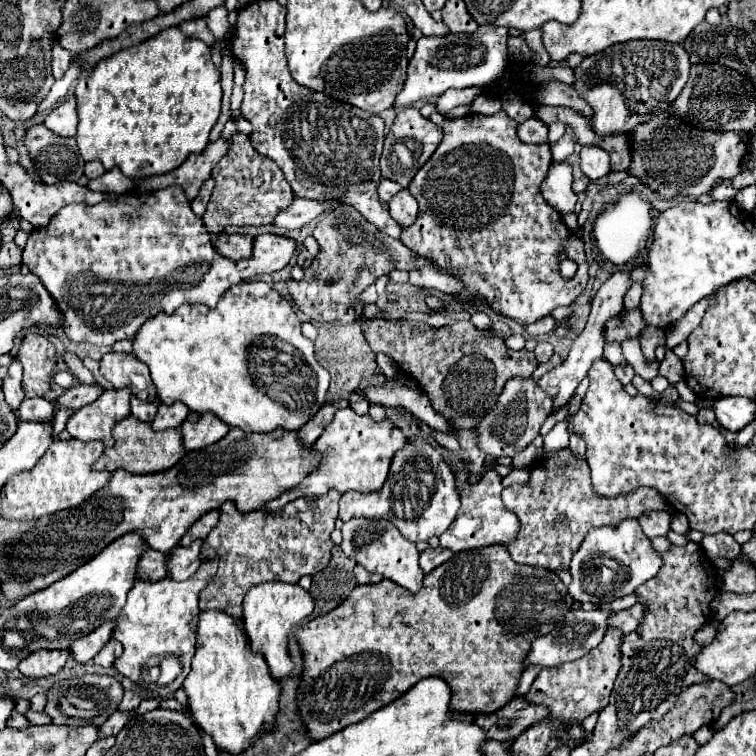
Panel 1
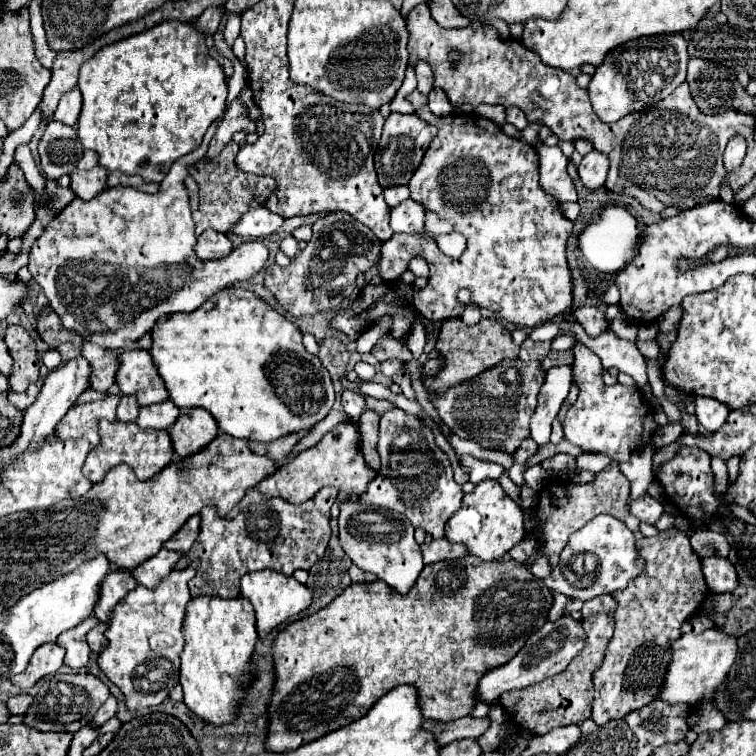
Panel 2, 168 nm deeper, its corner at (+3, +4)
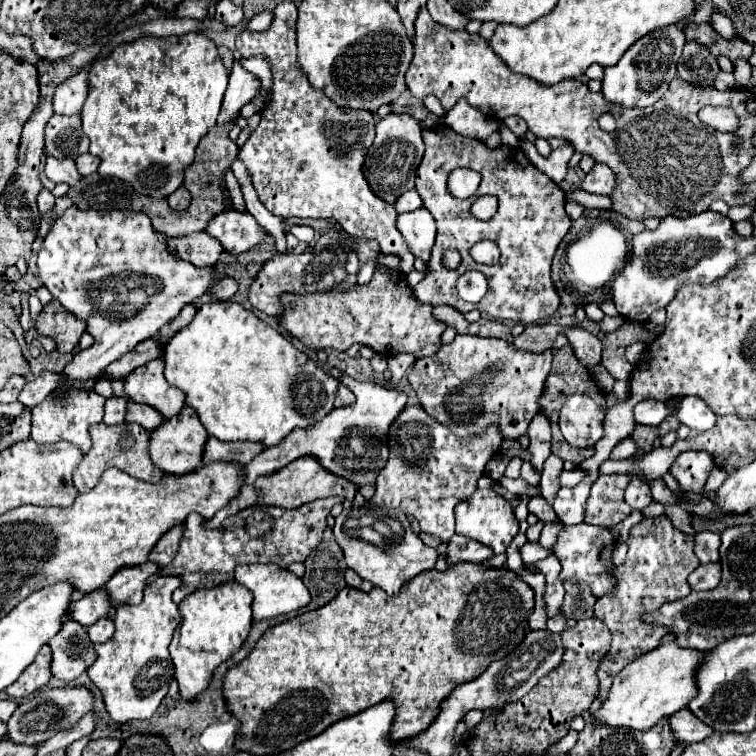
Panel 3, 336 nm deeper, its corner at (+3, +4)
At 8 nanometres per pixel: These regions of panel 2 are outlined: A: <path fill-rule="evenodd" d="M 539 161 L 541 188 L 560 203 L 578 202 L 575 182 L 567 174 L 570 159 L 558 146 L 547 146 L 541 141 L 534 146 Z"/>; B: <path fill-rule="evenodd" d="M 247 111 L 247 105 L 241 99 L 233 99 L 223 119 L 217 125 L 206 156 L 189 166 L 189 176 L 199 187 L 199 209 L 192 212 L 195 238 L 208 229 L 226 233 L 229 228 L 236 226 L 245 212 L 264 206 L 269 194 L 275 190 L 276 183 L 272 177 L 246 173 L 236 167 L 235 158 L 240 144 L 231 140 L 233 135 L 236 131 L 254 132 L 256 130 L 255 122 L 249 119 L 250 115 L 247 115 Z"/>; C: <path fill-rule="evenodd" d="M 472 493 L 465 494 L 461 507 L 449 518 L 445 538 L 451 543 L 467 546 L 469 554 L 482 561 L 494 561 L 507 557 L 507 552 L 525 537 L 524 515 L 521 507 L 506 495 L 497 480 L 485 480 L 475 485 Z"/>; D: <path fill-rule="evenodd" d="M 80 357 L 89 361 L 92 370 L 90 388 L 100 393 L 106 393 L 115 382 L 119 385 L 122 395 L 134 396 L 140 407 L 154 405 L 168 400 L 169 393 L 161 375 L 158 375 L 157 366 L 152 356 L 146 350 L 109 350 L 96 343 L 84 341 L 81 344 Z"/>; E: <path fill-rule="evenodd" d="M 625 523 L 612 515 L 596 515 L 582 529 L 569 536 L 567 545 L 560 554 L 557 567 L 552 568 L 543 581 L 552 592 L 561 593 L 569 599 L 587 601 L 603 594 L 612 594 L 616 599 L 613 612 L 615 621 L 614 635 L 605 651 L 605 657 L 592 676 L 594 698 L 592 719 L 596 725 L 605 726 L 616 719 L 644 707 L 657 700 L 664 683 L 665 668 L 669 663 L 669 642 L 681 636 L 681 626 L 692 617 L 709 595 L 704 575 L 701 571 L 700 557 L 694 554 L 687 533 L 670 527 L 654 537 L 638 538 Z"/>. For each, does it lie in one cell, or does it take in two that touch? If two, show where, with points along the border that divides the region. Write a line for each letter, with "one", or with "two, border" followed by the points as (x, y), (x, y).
A: one
B: two, border (231, 141), (216, 155), (205, 157)
C: one
D: two, border (119, 351), (115, 374), (116, 381)
E: two, border (636, 541), (636, 551), (643, 563), (640, 572), (626, 587), (611, 593)

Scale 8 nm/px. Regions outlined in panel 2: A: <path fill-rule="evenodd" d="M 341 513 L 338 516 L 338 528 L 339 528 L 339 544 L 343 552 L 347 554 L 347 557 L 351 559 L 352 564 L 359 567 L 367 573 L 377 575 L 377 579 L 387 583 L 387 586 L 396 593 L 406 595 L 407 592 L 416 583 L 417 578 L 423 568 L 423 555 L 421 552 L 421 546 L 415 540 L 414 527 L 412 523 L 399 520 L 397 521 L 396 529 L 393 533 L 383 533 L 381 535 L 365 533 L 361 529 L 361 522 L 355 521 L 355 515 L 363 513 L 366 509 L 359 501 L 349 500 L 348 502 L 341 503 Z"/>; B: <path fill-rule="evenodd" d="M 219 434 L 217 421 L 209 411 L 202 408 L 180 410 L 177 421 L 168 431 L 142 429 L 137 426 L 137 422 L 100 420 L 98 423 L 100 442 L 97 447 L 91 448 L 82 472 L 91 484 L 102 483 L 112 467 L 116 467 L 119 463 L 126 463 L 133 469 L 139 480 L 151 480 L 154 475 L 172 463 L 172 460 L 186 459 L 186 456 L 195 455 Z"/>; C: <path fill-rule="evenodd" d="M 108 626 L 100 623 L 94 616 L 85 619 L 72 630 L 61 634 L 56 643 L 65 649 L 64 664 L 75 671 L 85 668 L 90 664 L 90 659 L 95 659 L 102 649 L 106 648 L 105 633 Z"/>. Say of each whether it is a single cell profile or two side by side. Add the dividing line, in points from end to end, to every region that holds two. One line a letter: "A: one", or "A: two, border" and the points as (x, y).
A: one
B: two, border (168, 431), (171, 445), (175, 458)
C: two, border (99, 621), (85, 636), (91, 657)

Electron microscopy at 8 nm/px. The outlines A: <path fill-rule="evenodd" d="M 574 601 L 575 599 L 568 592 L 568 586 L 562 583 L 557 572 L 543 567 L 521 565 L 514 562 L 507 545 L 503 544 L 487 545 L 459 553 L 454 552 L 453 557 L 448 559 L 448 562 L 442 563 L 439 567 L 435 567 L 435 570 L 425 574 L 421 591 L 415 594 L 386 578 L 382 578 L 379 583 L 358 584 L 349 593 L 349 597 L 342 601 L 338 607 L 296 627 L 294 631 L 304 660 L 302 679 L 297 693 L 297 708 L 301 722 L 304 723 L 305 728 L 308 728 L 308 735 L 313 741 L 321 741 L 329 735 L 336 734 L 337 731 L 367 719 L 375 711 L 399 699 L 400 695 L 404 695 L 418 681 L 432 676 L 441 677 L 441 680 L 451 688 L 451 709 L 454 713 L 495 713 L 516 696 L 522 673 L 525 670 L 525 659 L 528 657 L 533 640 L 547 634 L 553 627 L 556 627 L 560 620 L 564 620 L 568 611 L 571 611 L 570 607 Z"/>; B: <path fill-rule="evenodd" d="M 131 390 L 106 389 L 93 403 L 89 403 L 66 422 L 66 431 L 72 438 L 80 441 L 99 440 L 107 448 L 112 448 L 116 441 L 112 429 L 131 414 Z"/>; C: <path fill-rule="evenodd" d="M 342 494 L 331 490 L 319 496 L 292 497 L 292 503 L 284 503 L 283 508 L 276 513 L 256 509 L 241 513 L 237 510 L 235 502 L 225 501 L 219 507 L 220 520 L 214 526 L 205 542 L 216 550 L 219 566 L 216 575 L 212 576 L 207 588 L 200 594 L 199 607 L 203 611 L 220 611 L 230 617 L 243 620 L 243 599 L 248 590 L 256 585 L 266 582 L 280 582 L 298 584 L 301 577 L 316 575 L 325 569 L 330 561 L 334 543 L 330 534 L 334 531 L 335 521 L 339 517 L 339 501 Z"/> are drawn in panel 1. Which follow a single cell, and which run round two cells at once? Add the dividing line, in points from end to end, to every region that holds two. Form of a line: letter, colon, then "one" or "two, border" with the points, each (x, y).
A: one
B: one
C: one

